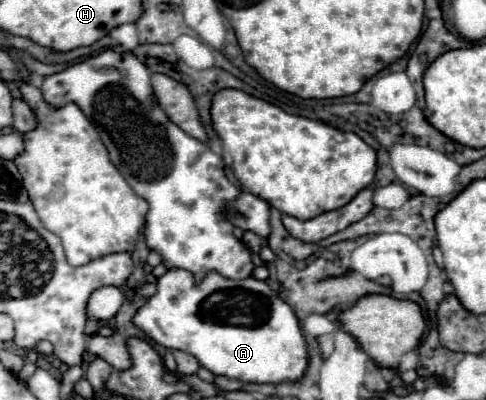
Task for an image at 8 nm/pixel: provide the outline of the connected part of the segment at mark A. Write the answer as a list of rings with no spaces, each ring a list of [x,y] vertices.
[[[169,268],[157,280],[157,292],[135,314],[133,322],[157,344],[193,354],[215,376],[241,382],[299,382],[307,370],[307,342],[295,308],[253,276],[243,280],[209,272],[201,282],[181,268]]]

